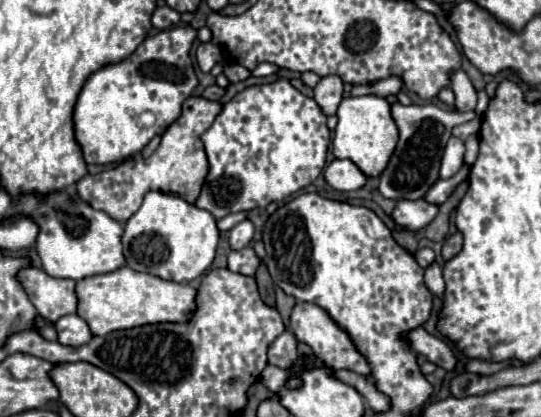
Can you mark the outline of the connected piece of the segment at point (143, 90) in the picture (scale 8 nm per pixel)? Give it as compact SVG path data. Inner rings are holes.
M191 25L165 29L147 37L131 57L107 65L93 73L83 85L75 105L75 137L83 149L85 163L109 165L135 157L155 137L181 117L183 101L195 91L197 81L187 81L187 67L191 65L189 49L197 37ZM187 85L187 97L185 97ZM143 111L155 115L151 127L139 127L137 117Z

